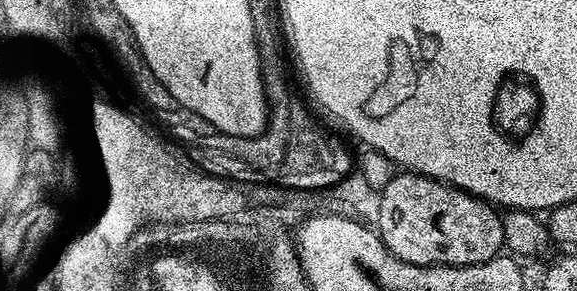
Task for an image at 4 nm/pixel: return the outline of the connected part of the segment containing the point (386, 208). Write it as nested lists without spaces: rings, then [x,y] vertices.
[[[398,173],[380,192],[382,213],[378,220],[380,240],[402,261],[419,267],[465,267],[490,261],[505,250],[501,212],[493,204],[460,187],[419,173]]]

